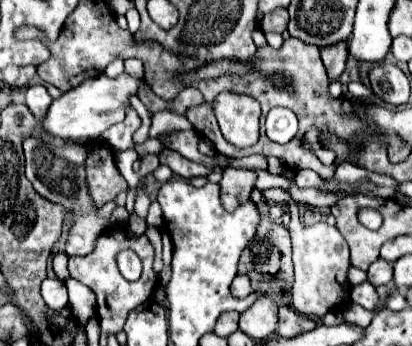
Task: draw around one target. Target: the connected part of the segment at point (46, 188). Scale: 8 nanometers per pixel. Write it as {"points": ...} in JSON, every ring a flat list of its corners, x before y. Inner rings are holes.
{"points":[[28,137,24,139,24,155,26,155,26,177,28,181,34,185,34,189,48,201,58,203,62,207,66,207,70,211,70,231,68,231,68,243,66,243,66,255,68,257,76,257,76,255,90,255,94,251,96,239,104,233,104,229,108,227,108,217,112,213,112,209,116,207,114,203,104,203,102,207,96,207,92,203,92,197,88,195,88,185,86,185,86,171,84,171,84,143,88,141,80,141,80,139,68,139,64,147,56,147,52,143,46,143,38,137]]}

